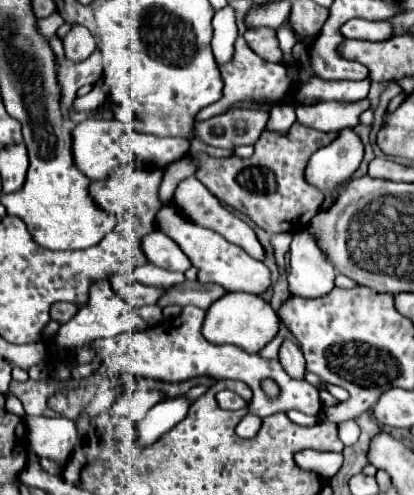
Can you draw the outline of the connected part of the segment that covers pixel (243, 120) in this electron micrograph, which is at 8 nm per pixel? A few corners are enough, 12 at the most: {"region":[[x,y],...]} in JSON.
{"region":[[229,110],[195,124],[217,148],[255,144],[267,110]]}

